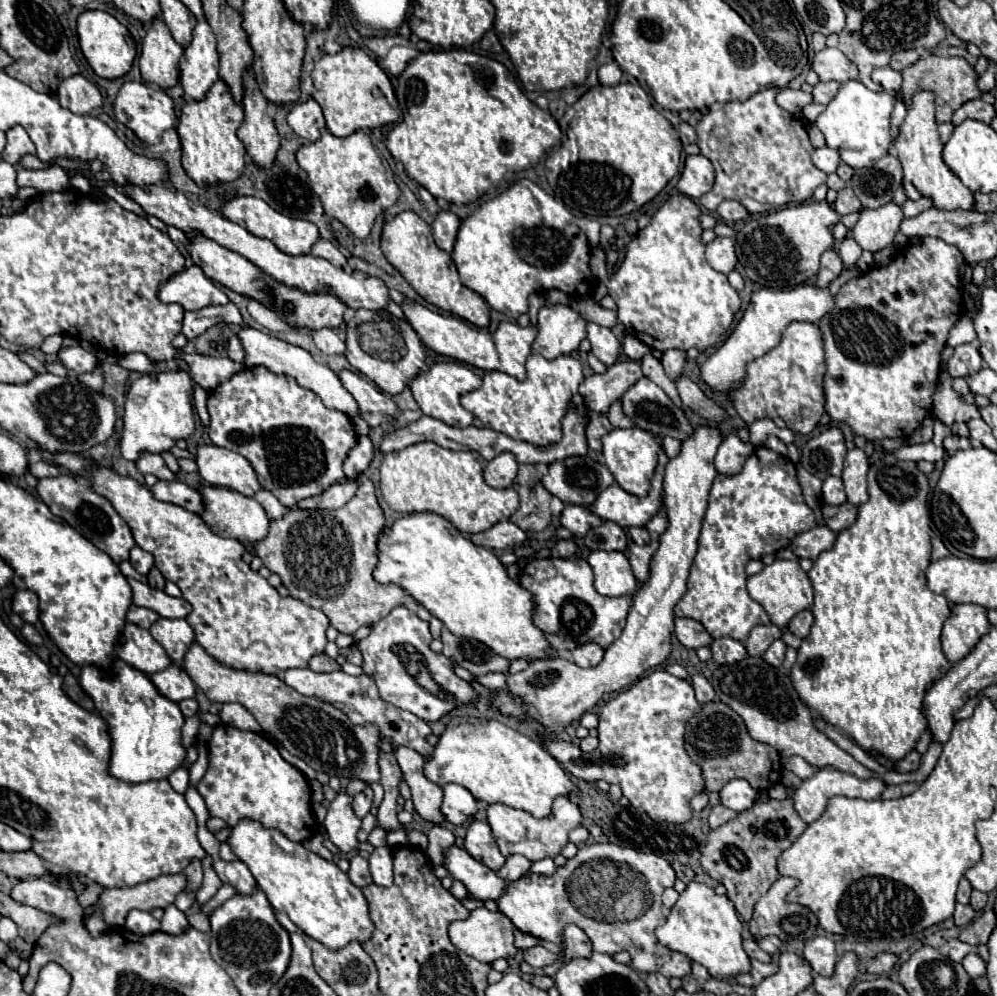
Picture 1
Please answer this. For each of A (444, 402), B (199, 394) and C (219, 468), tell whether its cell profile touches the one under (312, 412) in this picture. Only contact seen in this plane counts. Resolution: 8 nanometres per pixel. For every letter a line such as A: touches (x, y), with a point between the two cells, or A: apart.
A: apart
B: touches (207, 410)
C: touches (240, 456)

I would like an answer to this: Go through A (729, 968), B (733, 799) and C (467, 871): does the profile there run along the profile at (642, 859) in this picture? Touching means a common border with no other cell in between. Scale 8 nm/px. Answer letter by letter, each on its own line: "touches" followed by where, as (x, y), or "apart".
A: touches (667, 946)
B: apart
C: touches (502, 892)

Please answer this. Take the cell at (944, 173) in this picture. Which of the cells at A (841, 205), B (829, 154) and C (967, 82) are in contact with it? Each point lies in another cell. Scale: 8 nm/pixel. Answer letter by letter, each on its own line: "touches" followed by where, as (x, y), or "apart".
A: apart
B: apart
C: touches (933, 101)

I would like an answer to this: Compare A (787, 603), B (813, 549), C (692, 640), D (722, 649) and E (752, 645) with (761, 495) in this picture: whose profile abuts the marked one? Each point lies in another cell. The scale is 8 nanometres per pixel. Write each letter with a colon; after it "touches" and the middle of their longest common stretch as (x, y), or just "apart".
A: touches (756, 601)
B: touches (802, 532)
C: touches (700, 622)
D: touches (730, 638)
E: touches (755, 626)

